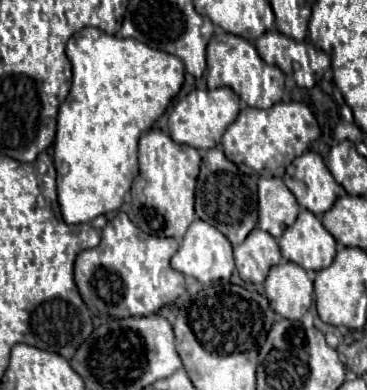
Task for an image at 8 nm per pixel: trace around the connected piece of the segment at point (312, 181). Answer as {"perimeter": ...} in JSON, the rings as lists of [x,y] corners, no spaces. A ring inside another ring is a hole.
{"perimeter":[[[305,152],[293,160],[283,180],[299,206],[307,208],[315,216],[323,216],[341,194],[341,186],[335,182],[317,152]]]}

